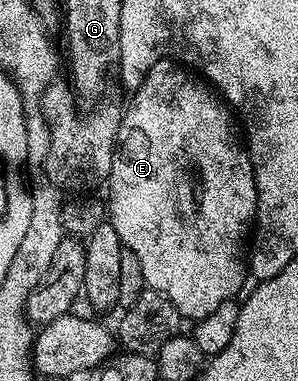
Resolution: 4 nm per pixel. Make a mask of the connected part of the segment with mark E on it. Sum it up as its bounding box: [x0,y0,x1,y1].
[105,60,257,322]

